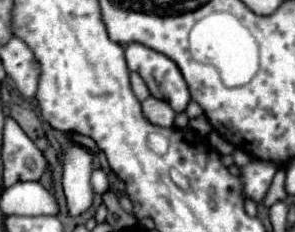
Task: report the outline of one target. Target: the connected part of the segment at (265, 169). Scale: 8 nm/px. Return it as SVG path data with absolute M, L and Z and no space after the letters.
M235 149L232 156L235 165L241 169L239 179L241 179L241 187L243 187L243 197L251 199L255 203L261 203L269 191L269 185L273 181L277 167L267 161L257 161L241 149Z

